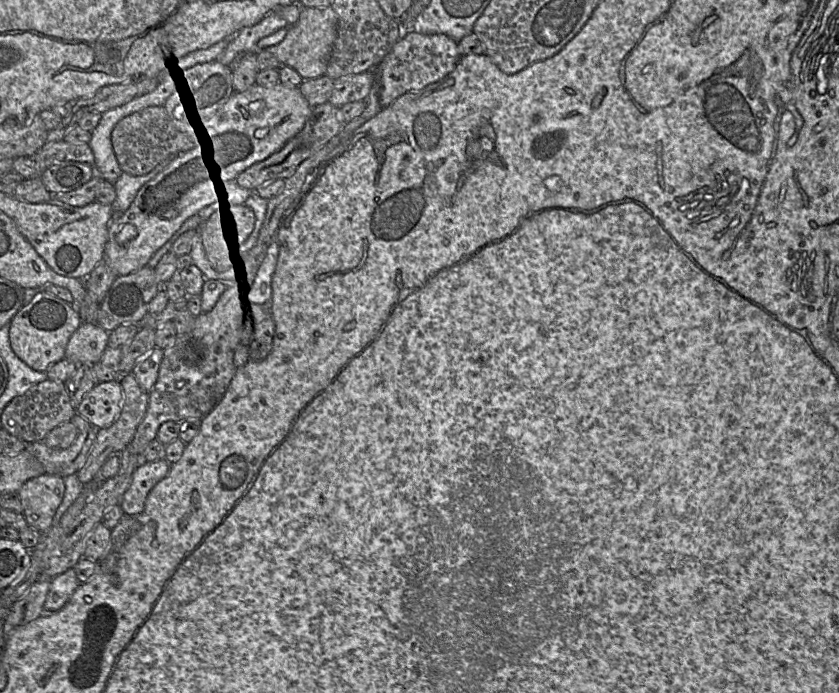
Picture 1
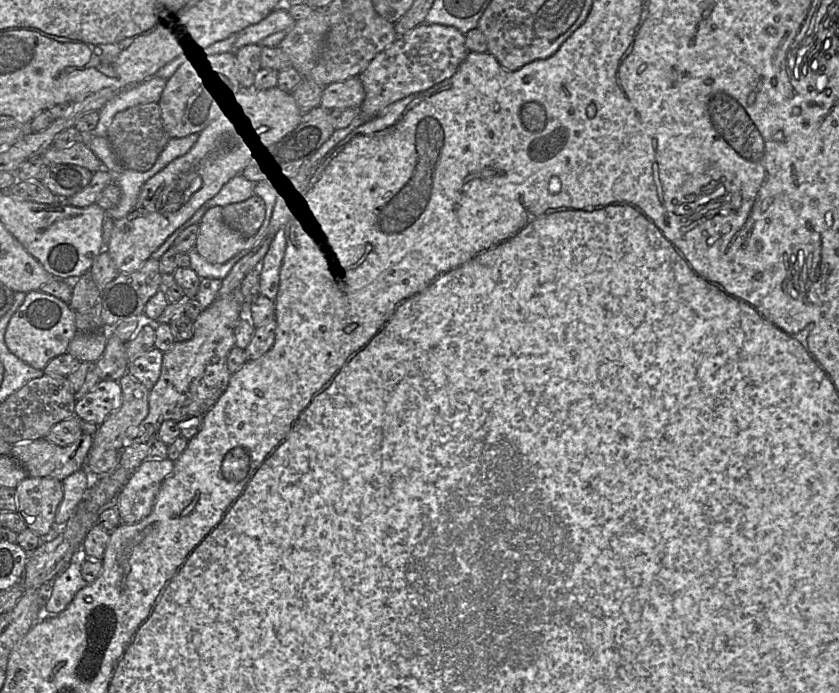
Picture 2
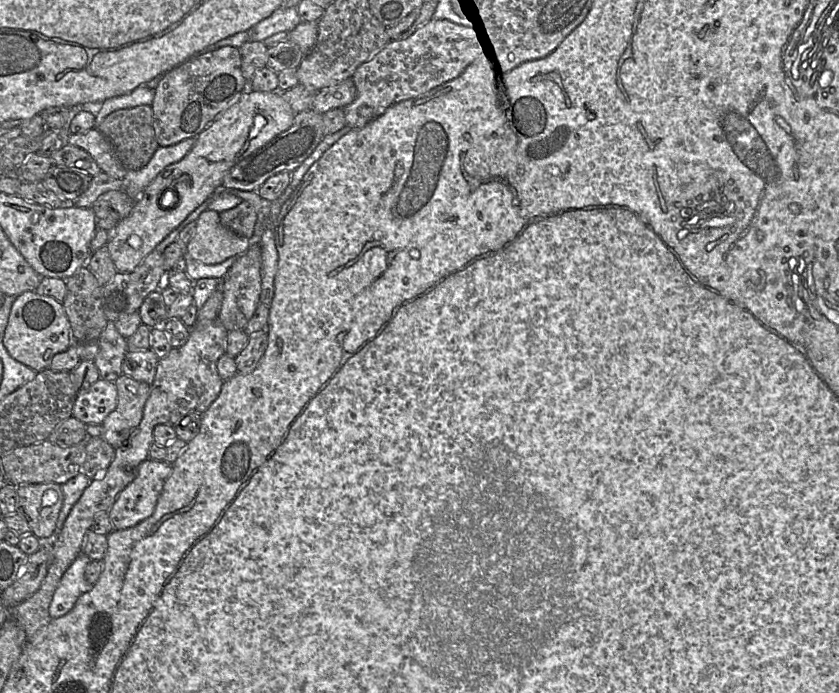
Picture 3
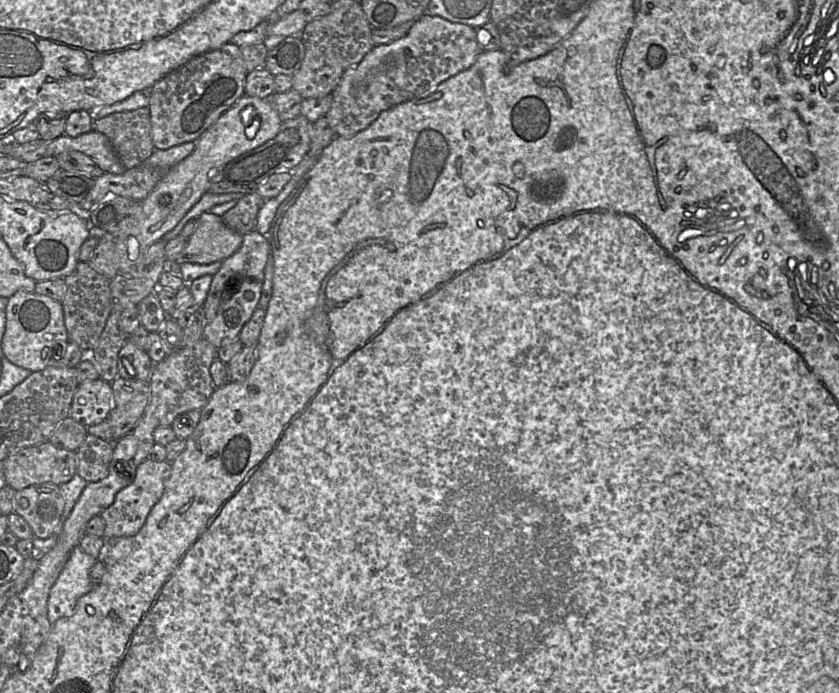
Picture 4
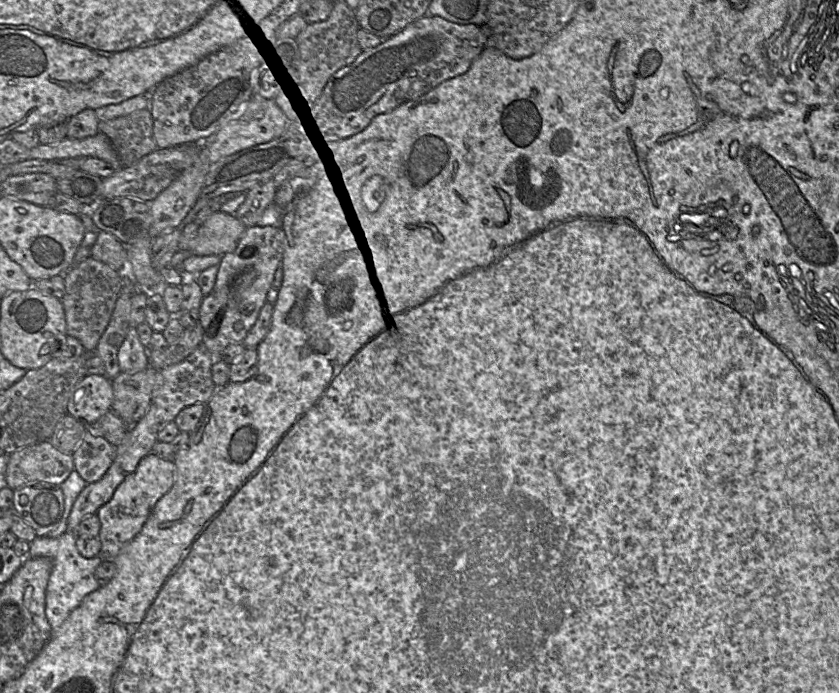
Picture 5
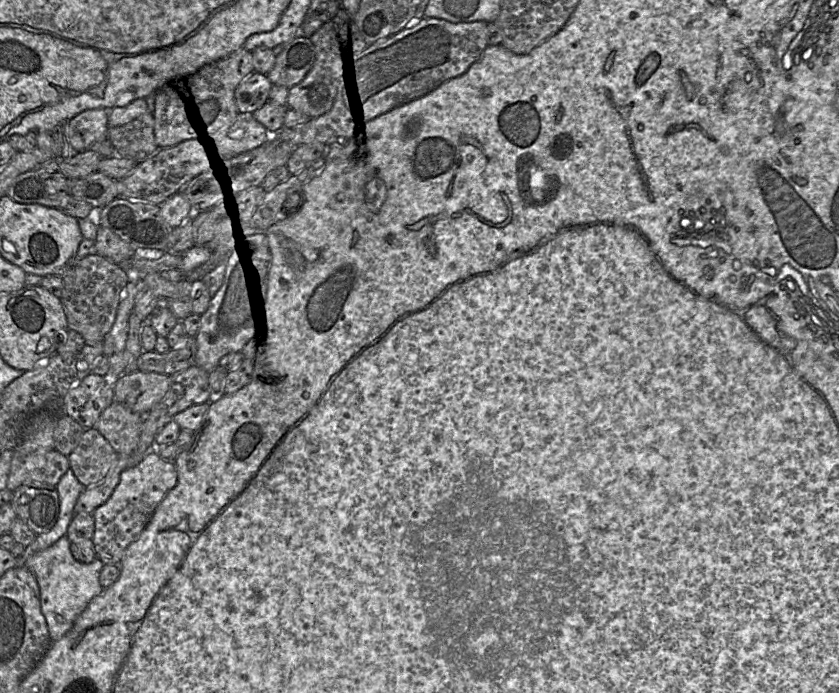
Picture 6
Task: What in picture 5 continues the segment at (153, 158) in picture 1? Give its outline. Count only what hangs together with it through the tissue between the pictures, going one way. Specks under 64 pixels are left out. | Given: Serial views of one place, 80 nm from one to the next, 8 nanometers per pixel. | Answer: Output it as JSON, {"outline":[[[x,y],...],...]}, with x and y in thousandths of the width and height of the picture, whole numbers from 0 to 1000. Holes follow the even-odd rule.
{"outline":[[[178,157],[118,175],[117,186],[132,203],[147,241],[162,237],[168,228],[188,215],[182,198],[182,172]]]}

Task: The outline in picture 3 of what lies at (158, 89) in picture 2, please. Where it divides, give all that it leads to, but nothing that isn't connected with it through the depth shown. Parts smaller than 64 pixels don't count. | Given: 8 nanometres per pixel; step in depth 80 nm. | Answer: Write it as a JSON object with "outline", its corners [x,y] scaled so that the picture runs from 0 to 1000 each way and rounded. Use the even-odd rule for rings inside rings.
{"outline":[[[168,123],[159,131],[124,144],[113,154],[113,185],[133,162],[143,157],[160,156],[167,152],[181,152],[185,128]]]}

